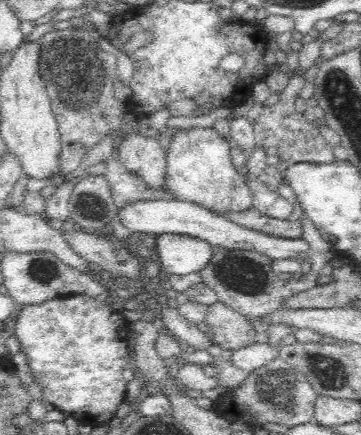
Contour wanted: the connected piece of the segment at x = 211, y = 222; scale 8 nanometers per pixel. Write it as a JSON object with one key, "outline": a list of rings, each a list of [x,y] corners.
{"outline":[[[141,200],[132,203],[118,210],[121,224],[131,230],[133,237],[140,234],[183,234],[193,238],[204,240],[210,245],[221,248],[240,248],[241,250],[256,250],[264,252],[269,258],[281,260],[281,258],[302,258],[306,257],[308,244],[306,240],[285,239],[283,237],[267,236],[265,233],[247,229],[209,211],[200,205],[183,201],[173,200]]]}

